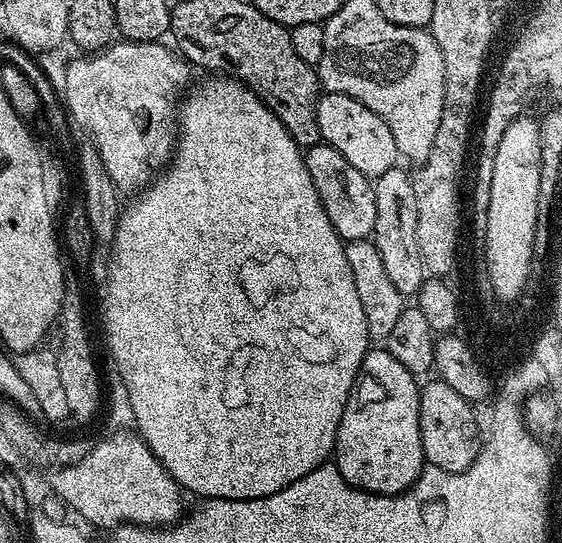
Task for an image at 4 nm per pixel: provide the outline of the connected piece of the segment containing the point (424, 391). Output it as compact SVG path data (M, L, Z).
M436 377L433 380L433 383L425 382L420 389L420 428L424 458L431 466L448 473L468 471L480 452L481 439L477 412L469 400L461 397L454 389L450 389L450 385L446 385L443 379Z

